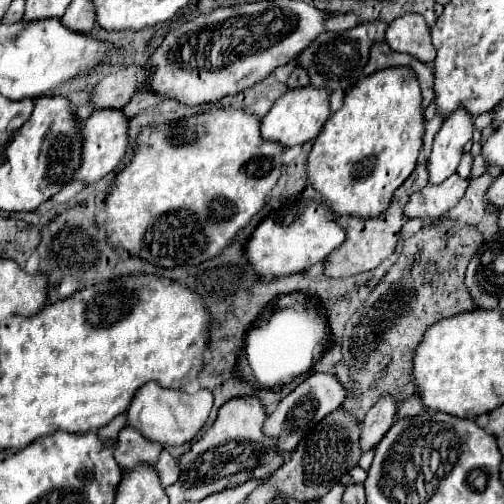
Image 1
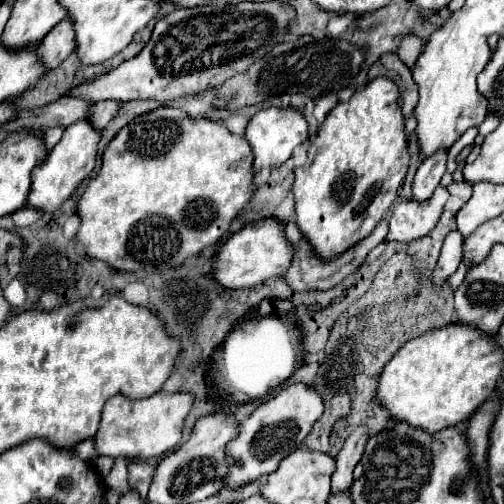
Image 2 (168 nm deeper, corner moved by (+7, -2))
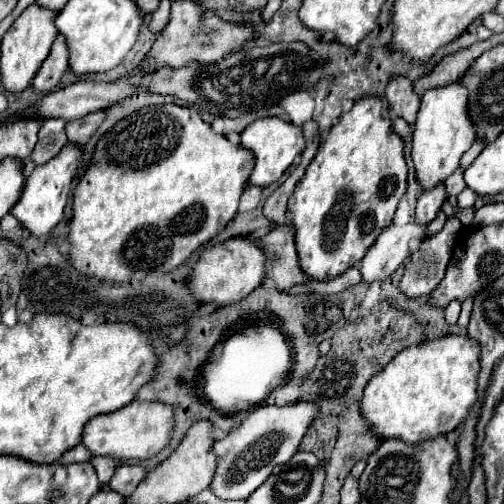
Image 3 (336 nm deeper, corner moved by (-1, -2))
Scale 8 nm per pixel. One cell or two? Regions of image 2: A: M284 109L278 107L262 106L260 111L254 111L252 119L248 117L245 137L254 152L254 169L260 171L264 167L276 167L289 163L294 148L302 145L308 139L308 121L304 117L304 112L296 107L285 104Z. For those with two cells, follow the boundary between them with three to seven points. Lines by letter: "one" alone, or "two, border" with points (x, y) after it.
A: one

